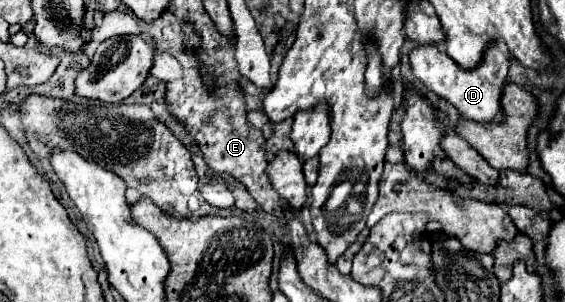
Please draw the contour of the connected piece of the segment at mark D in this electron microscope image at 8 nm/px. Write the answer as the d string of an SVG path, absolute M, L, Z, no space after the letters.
M418 44L410 52L410 64L412 64L414 76L430 92L448 100L468 120L476 120L476 122L502 120L500 94L502 94L502 86L504 86L506 74L508 74L508 58L500 52L500 48L496 44L490 44L484 50L484 56L482 56L480 64L470 68L470 70L458 66L448 54L440 52L438 46L422 46L422 44Z

